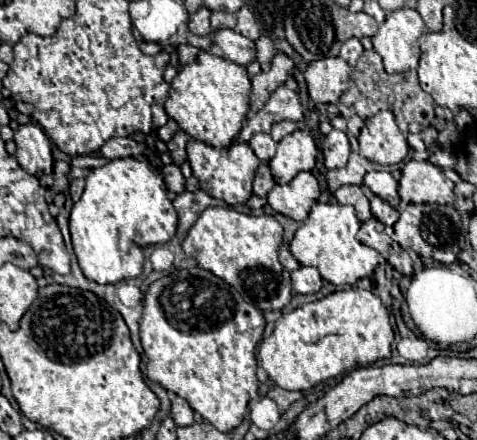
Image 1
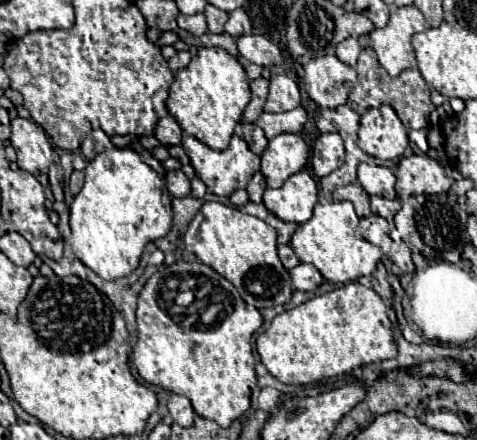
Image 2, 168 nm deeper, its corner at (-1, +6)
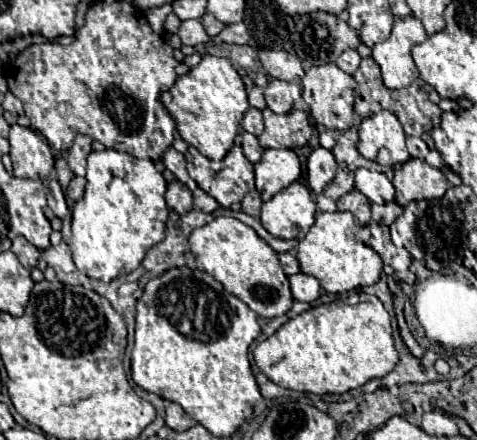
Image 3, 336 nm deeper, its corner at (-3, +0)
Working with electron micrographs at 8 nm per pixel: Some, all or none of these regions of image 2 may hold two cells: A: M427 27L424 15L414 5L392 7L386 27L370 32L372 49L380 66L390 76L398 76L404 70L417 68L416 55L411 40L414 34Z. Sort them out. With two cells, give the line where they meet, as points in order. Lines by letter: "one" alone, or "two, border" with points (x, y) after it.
A: one

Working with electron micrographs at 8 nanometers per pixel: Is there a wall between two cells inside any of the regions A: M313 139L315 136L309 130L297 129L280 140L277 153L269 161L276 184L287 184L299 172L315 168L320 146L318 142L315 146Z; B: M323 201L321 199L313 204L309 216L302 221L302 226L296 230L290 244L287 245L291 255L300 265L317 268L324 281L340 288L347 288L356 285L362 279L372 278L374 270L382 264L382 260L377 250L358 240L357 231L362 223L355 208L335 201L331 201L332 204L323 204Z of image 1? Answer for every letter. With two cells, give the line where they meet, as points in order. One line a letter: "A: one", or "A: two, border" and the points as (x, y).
A: one
B: one

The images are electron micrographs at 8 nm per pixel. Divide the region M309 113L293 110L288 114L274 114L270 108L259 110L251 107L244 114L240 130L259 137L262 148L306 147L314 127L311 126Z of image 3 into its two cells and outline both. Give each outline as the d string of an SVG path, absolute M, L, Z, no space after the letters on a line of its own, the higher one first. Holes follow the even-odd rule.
M249 108L244 114L244 119L242 119L240 130L250 132L257 137L261 136L262 131L264 130L262 111L263 110L259 110L259 108Z
M270 108L262 111L264 130L259 136L262 148L306 147L314 127L311 126L309 113L304 110L293 110L288 114L274 114Z

